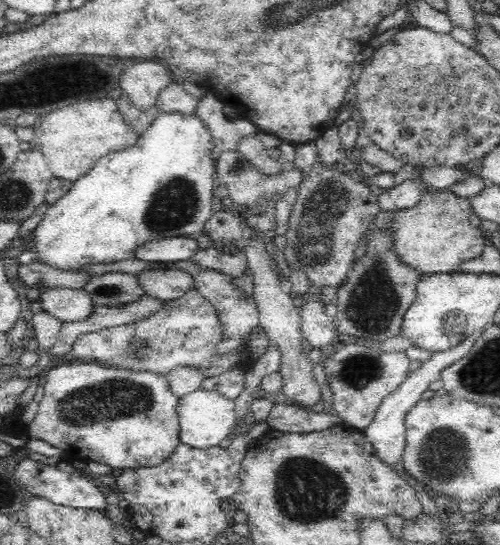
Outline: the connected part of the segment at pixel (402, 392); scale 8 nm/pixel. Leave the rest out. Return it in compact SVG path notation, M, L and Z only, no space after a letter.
M478 331L477 333L470 335L463 343L453 347L453 349L433 354L432 357L424 362L417 371L410 372L408 377L400 383L398 389L384 397L382 403L380 403L380 407L378 407L378 411L376 411L374 419L370 422L370 425L365 427L362 431L370 442L372 442L380 462L389 466L392 470L395 470L396 465L402 462L406 443L405 416L408 415L410 409L412 409L418 401L422 401L422 394L424 391L429 389L432 381L440 379L442 371L446 369L448 365L454 364L454 361L462 359L462 357L466 356L468 351L471 351L472 345L480 339L480 335L482 335L482 332Z

